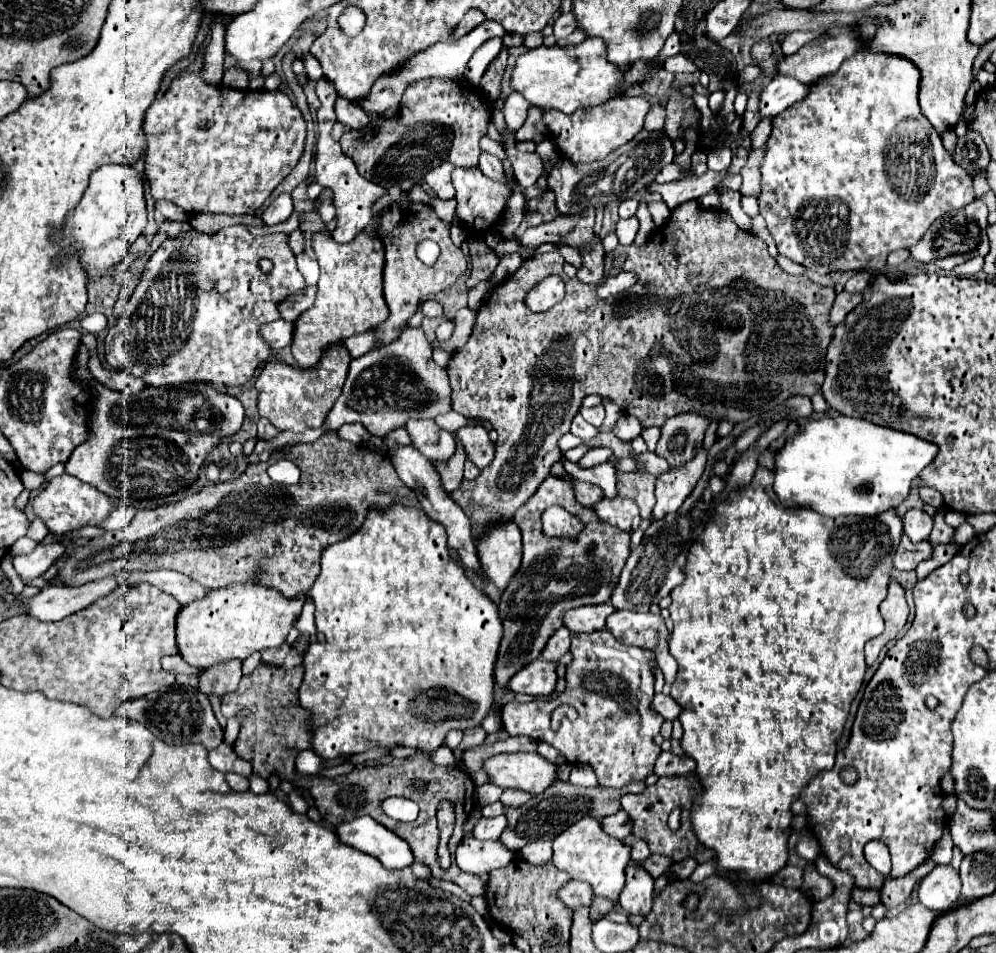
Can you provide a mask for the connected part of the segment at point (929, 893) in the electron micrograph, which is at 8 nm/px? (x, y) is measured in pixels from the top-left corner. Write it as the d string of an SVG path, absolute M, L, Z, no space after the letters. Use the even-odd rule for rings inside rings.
M934 866L918 886L920 904L930 910L948 910L960 898L960 878L952 866Z

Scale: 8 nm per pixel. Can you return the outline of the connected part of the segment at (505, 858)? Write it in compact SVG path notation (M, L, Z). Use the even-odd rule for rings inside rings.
M464 838L458 846L458 866L470 874L488 874L494 868L504 868L512 858L514 852L498 840Z

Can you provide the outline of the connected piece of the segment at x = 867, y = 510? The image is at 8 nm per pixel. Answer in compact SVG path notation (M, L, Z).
M824 416L812 418L800 432L786 440L784 448L776 456L776 480L774 492L784 506L802 506L812 508L814 512L830 518L838 516L876 516L886 510L896 508L908 496L912 482L918 474L934 460L938 446L922 440L914 434L898 432L886 426L876 426L872 422L848 416Z

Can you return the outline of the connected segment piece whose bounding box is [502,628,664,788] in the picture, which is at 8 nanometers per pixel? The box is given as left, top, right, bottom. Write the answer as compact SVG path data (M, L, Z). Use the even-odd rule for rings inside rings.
M604 628L590 634L574 634L572 636L572 662L566 666L566 690L550 702L508 702L502 708L502 724L510 732L510 736L530 736L538 742L548 742L554 746L568 764L590 764L598 776L600 786L622 788L630 782L644 782L650 774L654 774L654 762L660 754L660 746L656 746L654 736L660 732L664 718L658 718L650 708L654 696L654 652L638 646L624 646L616 642L616 638ZM560 704L570 704L578 710L578 718L574 722L562 720L556 730L550 726L550 716L554 708Z

